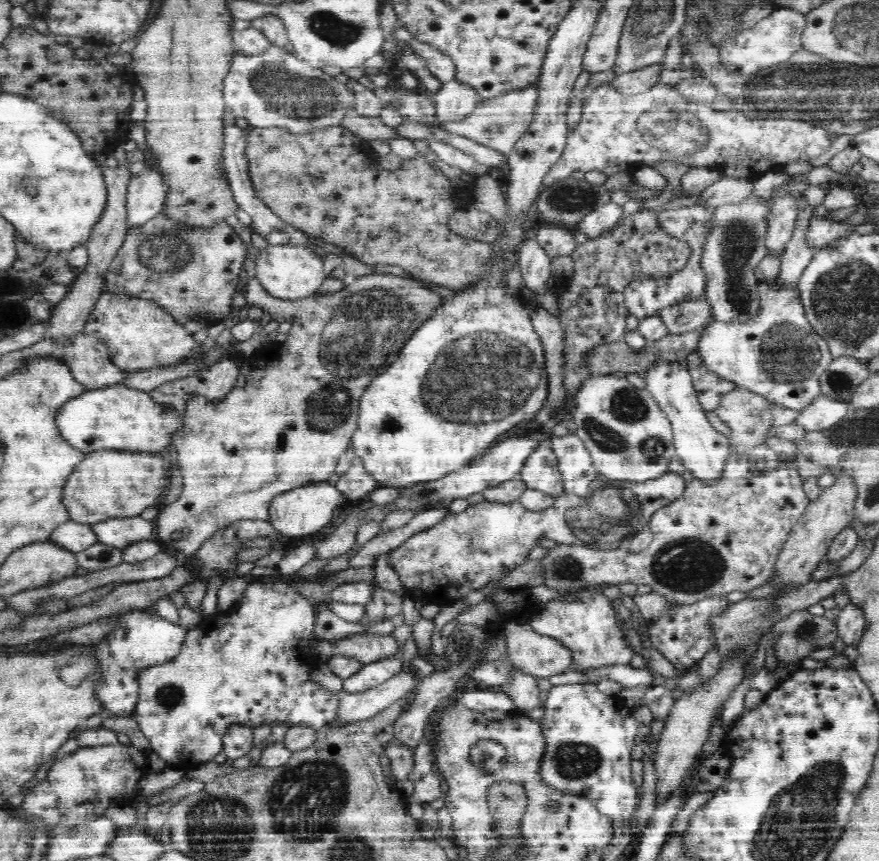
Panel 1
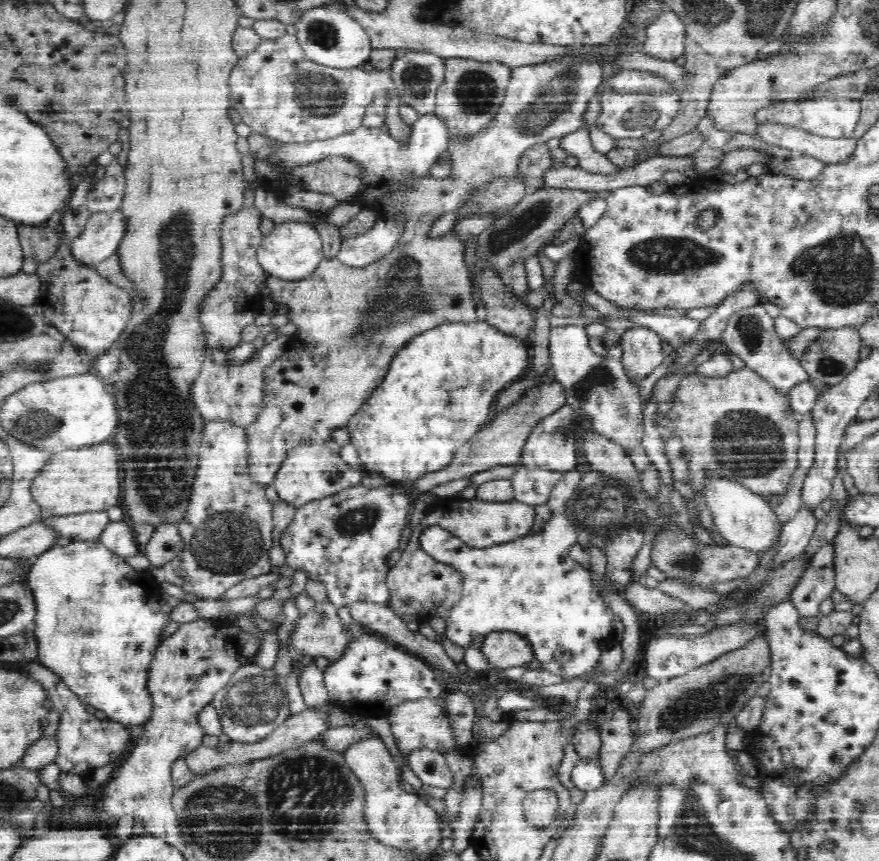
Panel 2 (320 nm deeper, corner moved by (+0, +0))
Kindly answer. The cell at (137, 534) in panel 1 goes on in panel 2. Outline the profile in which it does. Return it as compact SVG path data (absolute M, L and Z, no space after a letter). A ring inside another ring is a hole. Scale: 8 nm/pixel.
M107 511L47 518L64 542L99 542L112 524Z

